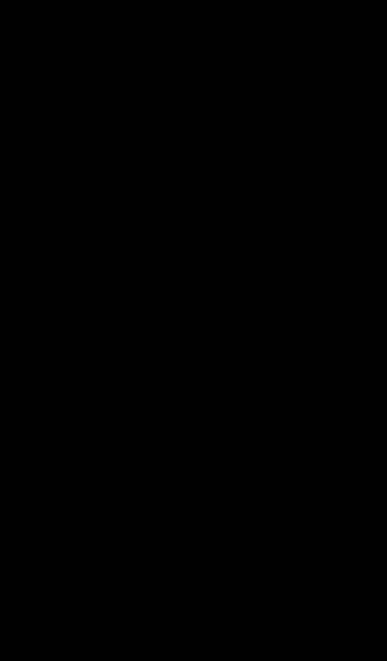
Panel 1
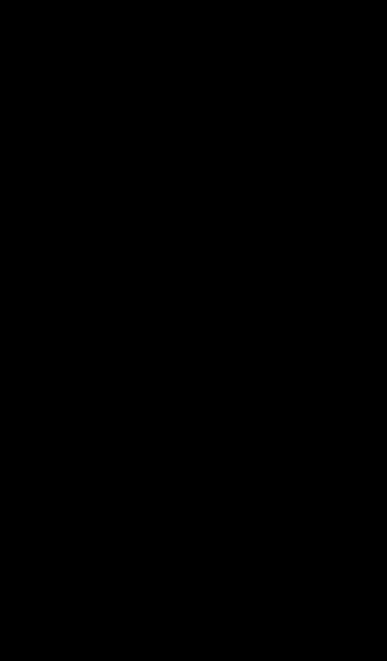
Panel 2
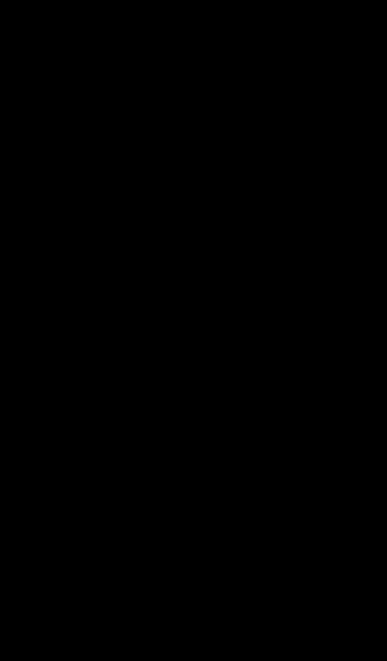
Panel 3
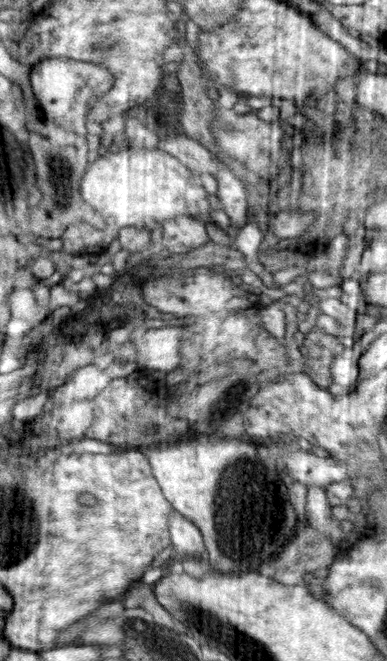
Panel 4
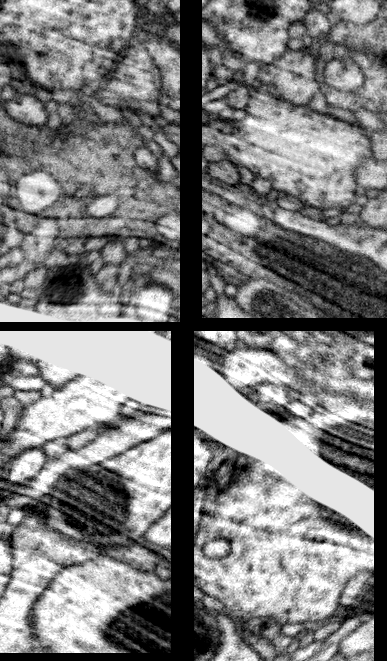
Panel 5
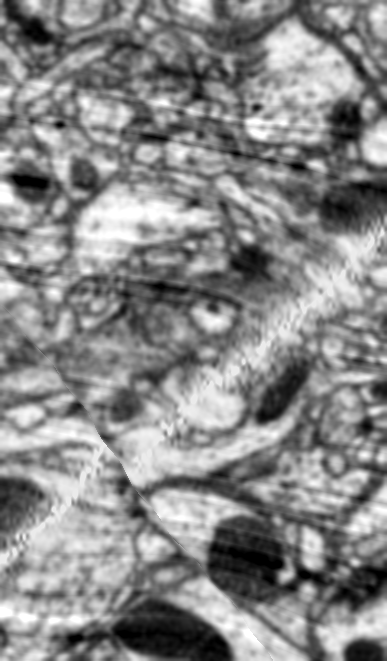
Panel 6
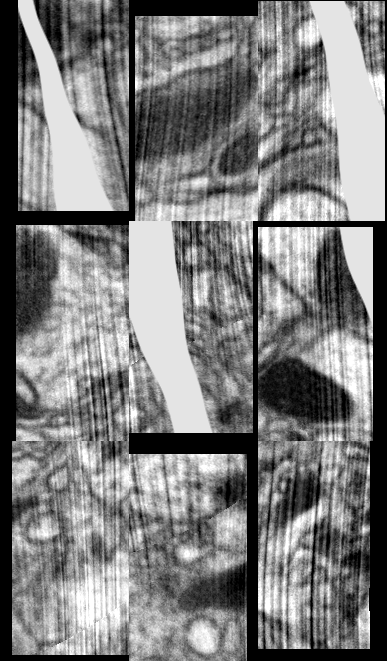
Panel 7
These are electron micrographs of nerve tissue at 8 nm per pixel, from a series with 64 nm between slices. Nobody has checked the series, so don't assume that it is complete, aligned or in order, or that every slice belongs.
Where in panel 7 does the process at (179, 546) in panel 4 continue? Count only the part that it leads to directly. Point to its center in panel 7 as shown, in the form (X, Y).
(277, 301)

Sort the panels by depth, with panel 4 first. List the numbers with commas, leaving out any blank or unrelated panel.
4, 6, 7, 5

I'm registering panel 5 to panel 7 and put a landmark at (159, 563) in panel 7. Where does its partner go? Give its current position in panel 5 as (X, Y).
(67, 117)

